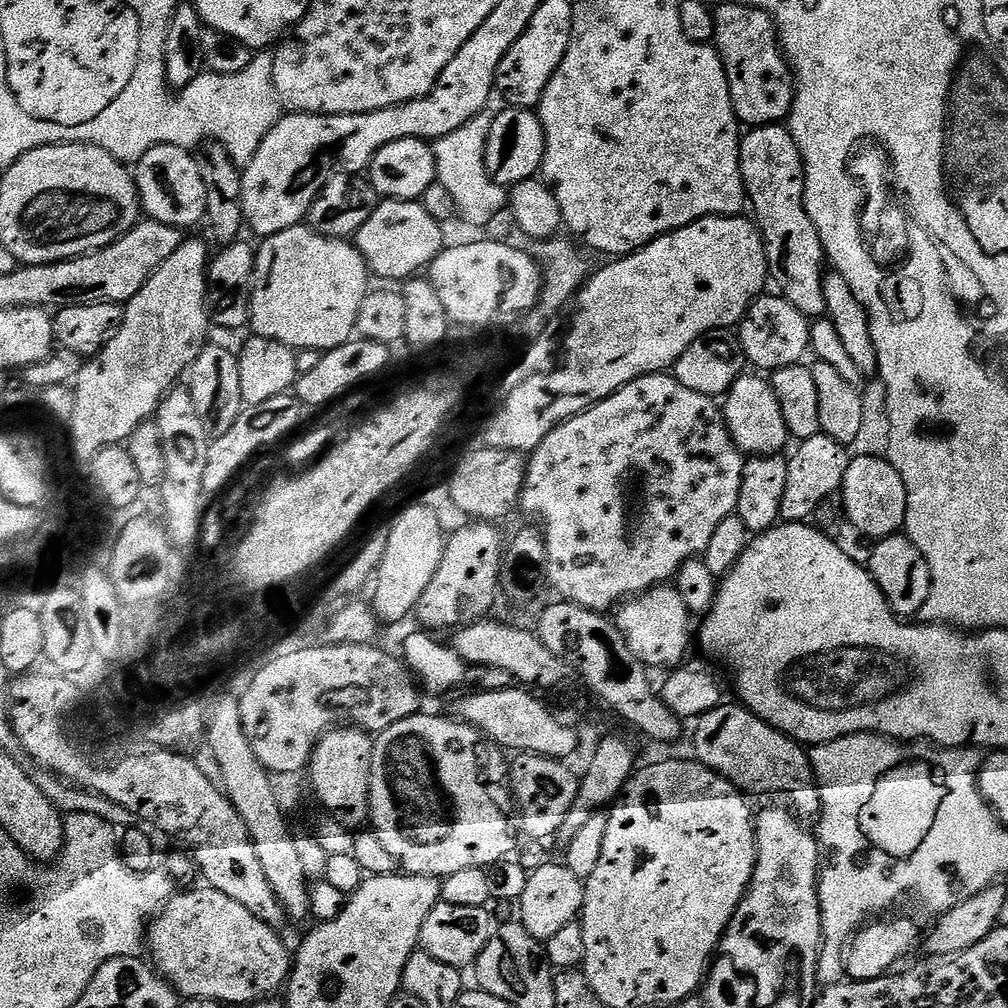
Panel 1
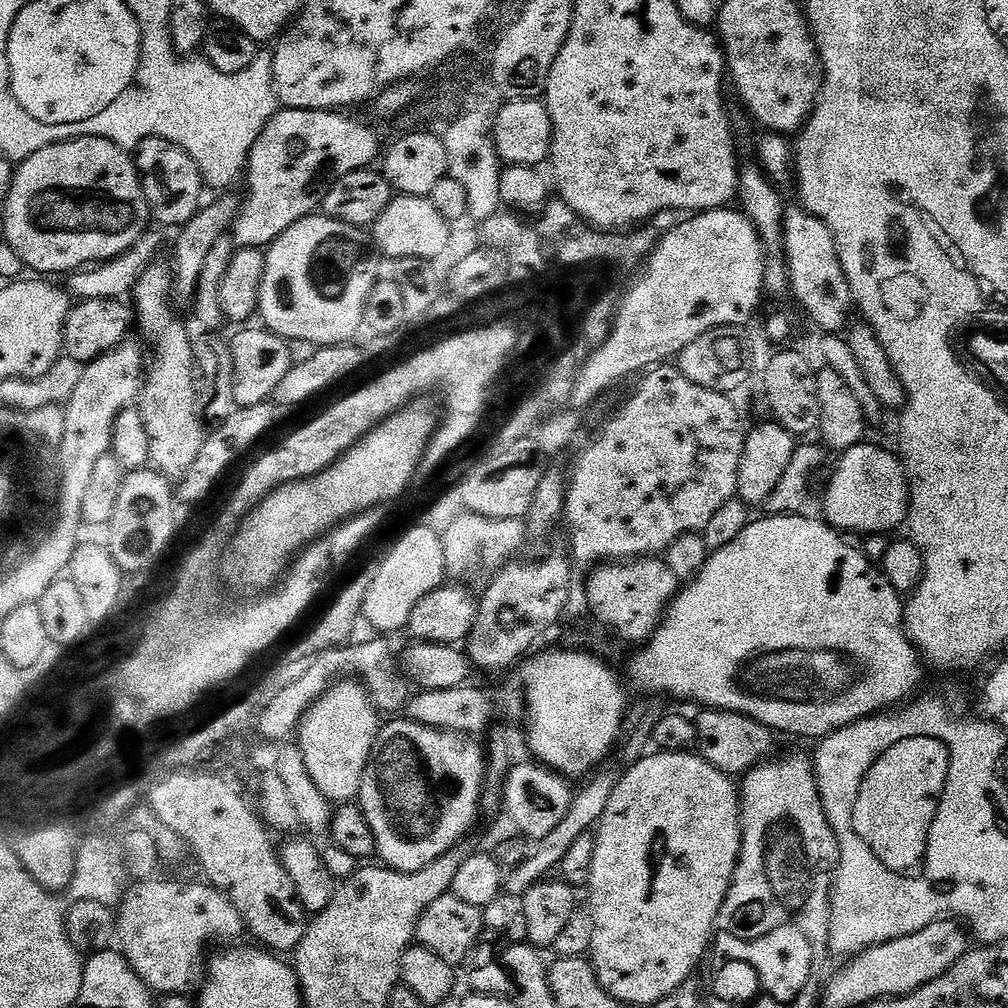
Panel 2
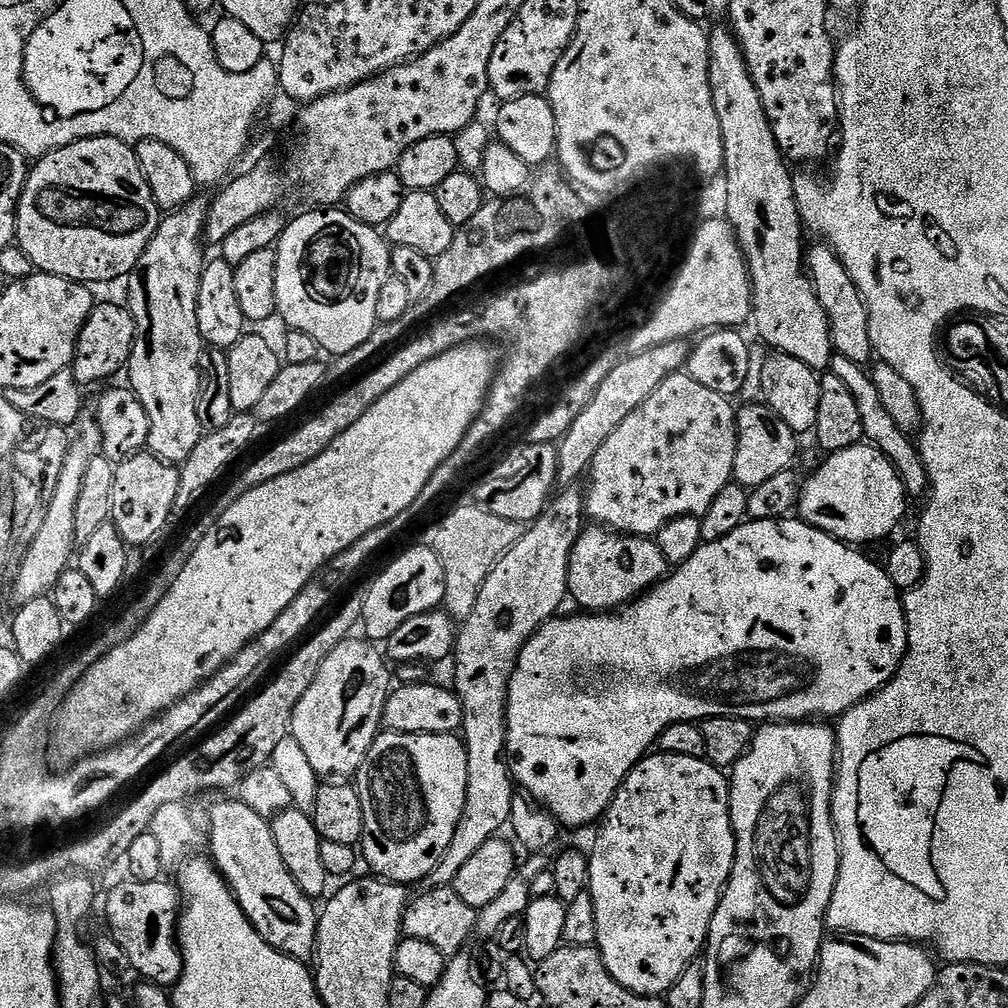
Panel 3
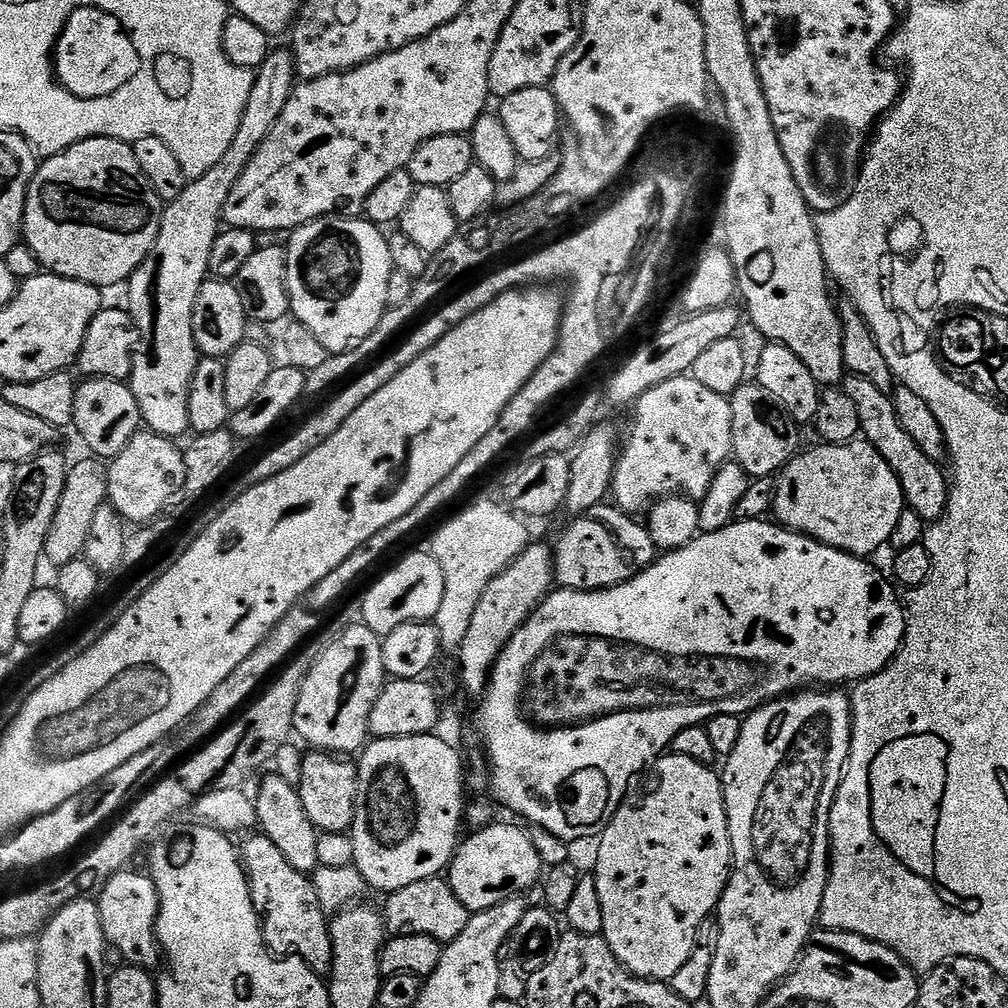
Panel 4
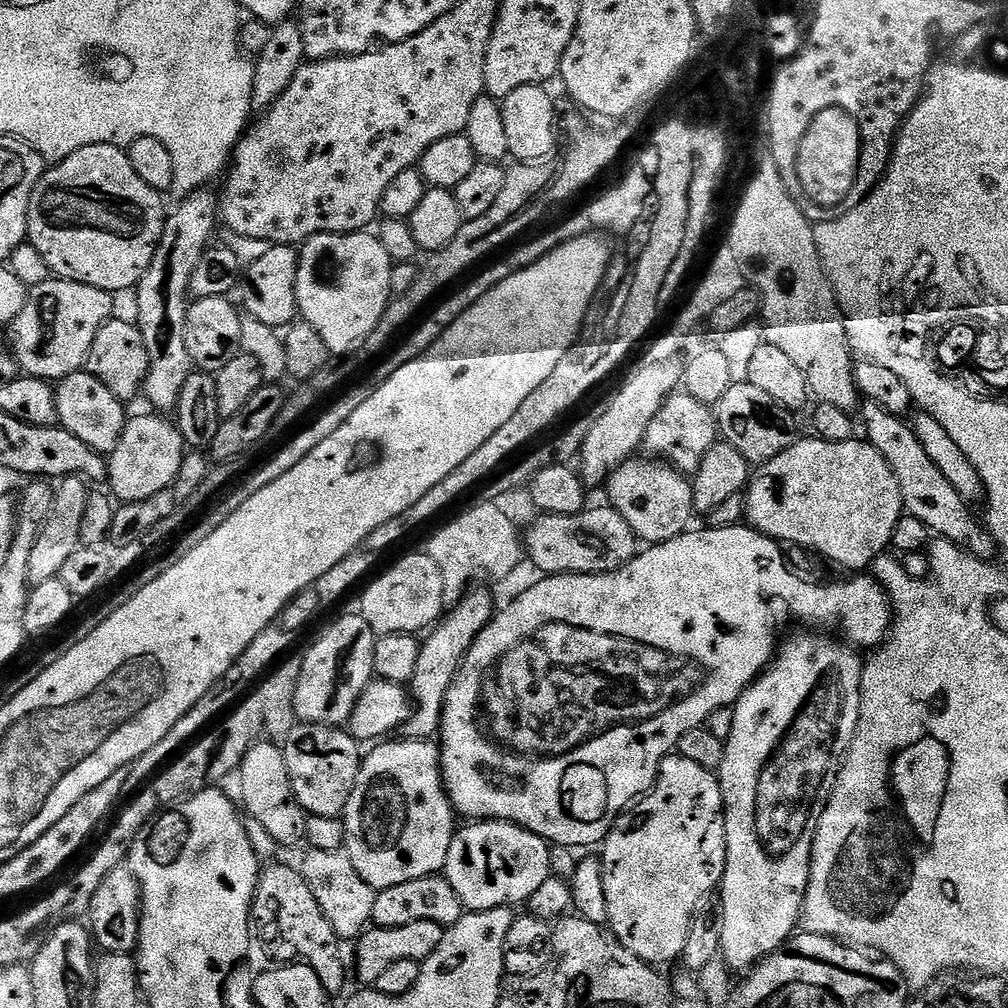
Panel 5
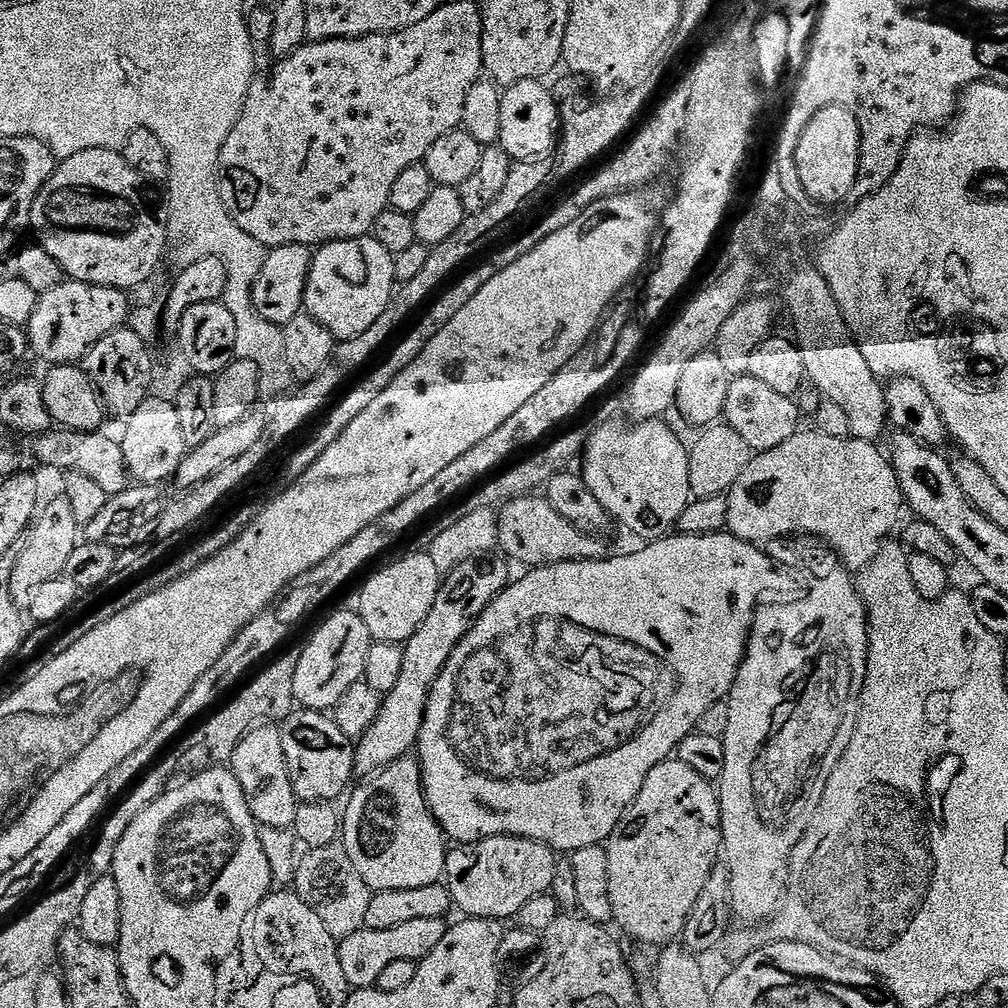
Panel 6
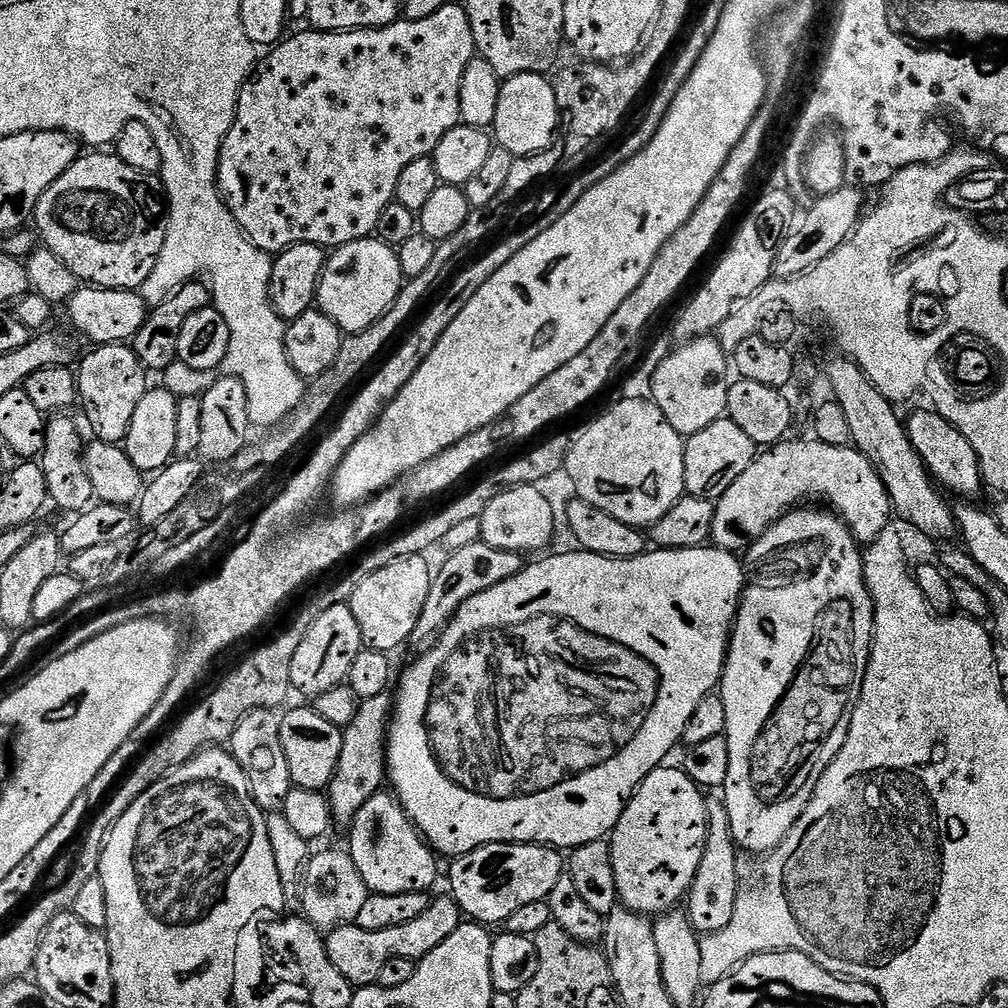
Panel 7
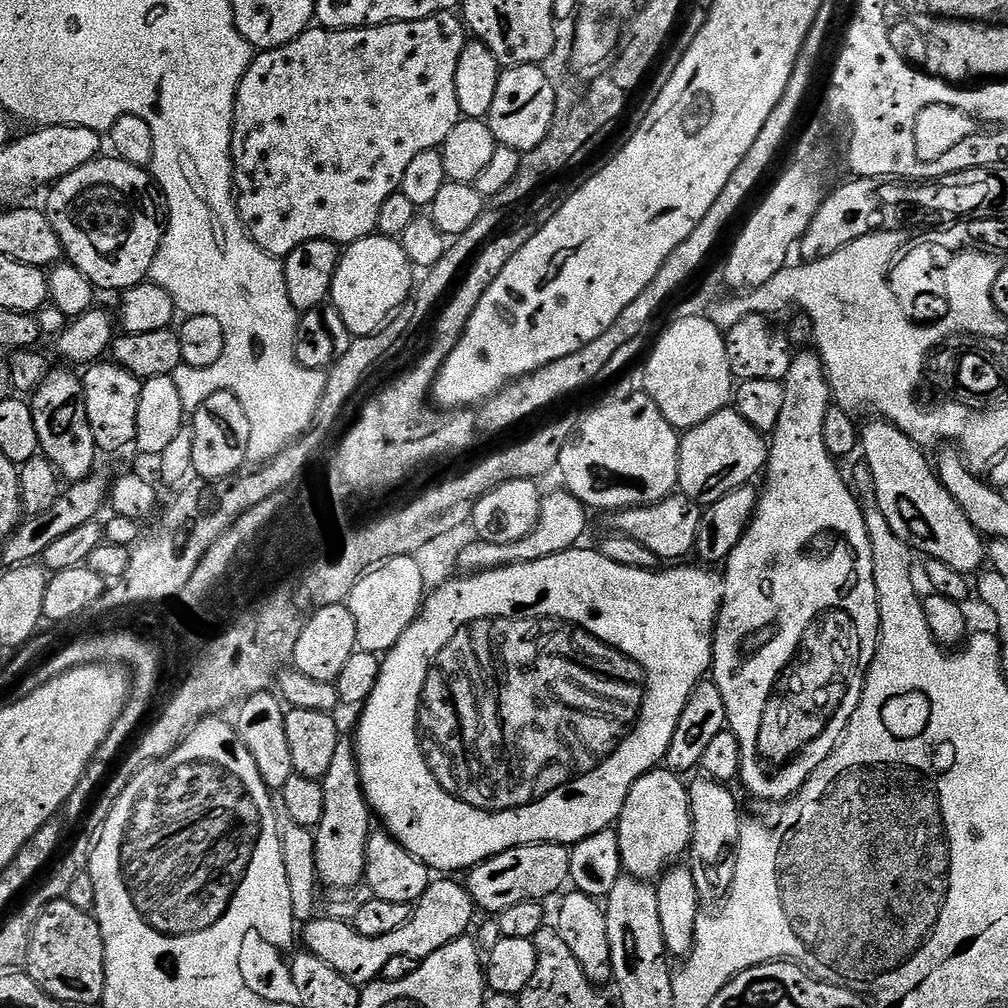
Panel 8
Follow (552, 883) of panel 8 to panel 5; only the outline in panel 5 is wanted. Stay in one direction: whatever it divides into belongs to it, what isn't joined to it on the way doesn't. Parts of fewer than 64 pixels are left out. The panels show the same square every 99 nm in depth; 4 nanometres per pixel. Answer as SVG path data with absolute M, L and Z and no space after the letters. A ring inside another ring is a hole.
M482 820L467 826L453 836L442 873L467 911L485 912L523 905L552 875L552 848L538 834L505 820Z

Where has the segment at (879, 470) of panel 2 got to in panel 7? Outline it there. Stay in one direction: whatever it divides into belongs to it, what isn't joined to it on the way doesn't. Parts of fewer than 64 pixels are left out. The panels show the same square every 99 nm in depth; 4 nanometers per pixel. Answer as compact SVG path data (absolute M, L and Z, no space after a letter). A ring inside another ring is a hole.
M785 438L779 444L771 445L770 450L761 451L756 460L750 462L750 466L746 466L746 471L739 478L734 478L734 486L730 486L726 494L722 494L720 499L715 501L711 543L728 552L743 553L751 548L758 538L762 538L762 534L766 534L766 530L777 524L788 511L803 505L807 501L804 500L807 496L812 502L825 500L820 502L843 519L861 545L868 546L879 541L876 539L887 530L888 523L894 520L894 513L892 499L888 497L888 488L876 473L875 466L855 446L826 446L815 438L792 439Z

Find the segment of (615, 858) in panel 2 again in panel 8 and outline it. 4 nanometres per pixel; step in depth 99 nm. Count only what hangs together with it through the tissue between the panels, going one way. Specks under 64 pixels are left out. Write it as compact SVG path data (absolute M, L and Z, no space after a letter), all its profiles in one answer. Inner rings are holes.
M653 770L647 772L634 786L630 786L630 794L626 794L626 802L622 806L622 814L618 821L616 833L620 843L620 863L623 871L640 880L655 881L664 875L679 858L689 851L692 842L692 815L688 801L688 789L685 781L671 770Z

